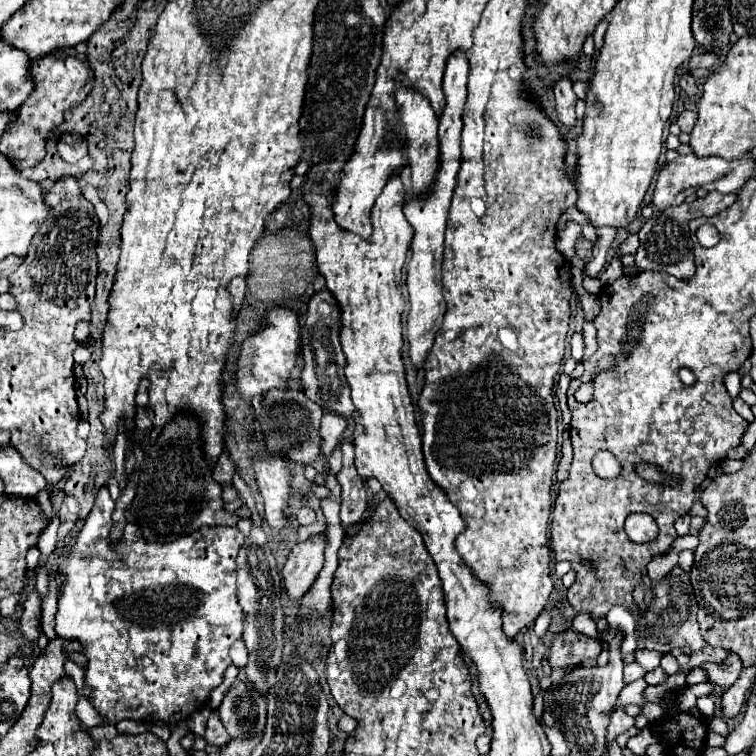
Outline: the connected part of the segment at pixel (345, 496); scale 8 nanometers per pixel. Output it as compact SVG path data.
M346 441L342 445L342 469L336 475L336 479L342 485L340 519L342 519L344 527L350 527L364 517L364 511L368 505L366 487L354 469L354 445L352 445L352 441Z

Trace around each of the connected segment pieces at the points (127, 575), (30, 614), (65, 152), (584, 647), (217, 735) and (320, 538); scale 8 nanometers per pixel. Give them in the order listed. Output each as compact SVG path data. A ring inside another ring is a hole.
M100 489L100 493L96 495L94 507L90 511L90 515L86 517L86 523L80 531L80 535L76 537L76 543L72 545L70 553L62 555L60 559L60 567L58 571L62 571L66 575L66 585L62 589L62 595L58 599L58 613L56 613L56 633L62 639L78 639L84 647L84 653L88 655L88 661L98 659L98 677L86 677L86 683L92 687L92 695L90 703L96 707L96 711L100 713L100 717L104 719L104 725L114 725L122 719L134 719L134 721L142 721L142 723L156 723L163 721L164 723L178 723L188 719L190 713L194 713L196 709L204 707L210 691L214 687L218 687L222 683L222 675L226 671L226 667L232 663L228 657L228 649L230 645L242 637L242 629L244 629L244 613L238 605L238 597L236 597L236 555L240 545L244 543L244 535L238 531L238 527L228 527L228 525L216 525L216 527L204 527L198 529L196 533L176 539L172 543L164 543L164 545L146 545L142 539L142 533L136 525L128 523L124 529L124 535L112 543L110 539L110 529L112 529L112 514L114 511L114 501L108 495L108 489ZM108 687L118 687L118 695L112 693L108 695Z
M34 589L28 593L28 597L24 601L24 613L22 613L18 629L28 641L36 643L38 631L40 631L40 599Z
M64 133L58 139L58 153L66 163L78 163L86 155L86 143L78 133Z
M568 629L564 633L554 635L548 661L552 667L574 667L582 661L596 659L600 651L602 651L602 645L598 639L592 639Z
M210 715L208 723L206 723L206 731L204 731L204 741L212 747L222 747L228 741L228 733L224 731L220 719L216 715Z
M322 533L308 539L306 543L298 543L292 547L288 561L282 569L284 589L290 601L300 599L308 591L318 571L322 569L322 563L324 563L324 535Z

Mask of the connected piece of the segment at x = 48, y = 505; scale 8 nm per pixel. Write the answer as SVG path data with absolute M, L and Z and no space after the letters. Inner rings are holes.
M42 489L34 499L36 499L36 503L40 505L44 517L46 517L46 519L52 519L52 495L50 495L50 491L48 491L48 489Z

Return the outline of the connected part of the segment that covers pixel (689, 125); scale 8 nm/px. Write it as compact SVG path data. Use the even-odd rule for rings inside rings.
M684 110L677 117L677 123L682 132L690 134L696 123L697 113L692 110Z

